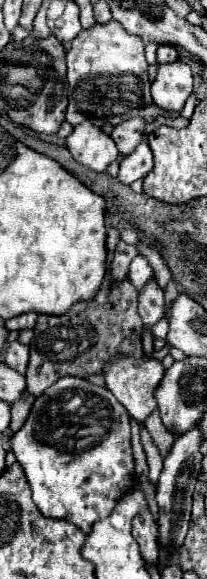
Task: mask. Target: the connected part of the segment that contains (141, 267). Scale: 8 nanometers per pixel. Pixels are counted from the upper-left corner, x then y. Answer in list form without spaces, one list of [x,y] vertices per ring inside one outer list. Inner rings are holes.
[[[137,255],[137,257],[131,261],[131,265],[129,265],[129,279],[131,279],[131,283],[133,283],[137,289],[143,289],[145,283],[147,283],[151,277],[153,277],[153,269],[151,269],[149,261],[147,261],[145,257]]]

